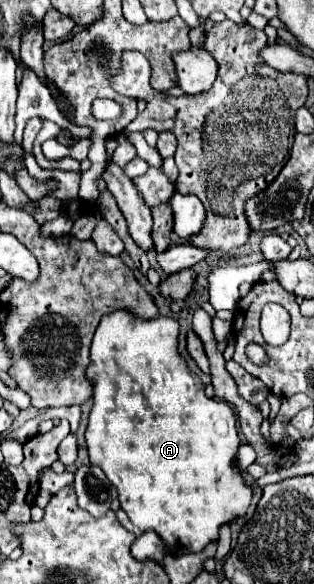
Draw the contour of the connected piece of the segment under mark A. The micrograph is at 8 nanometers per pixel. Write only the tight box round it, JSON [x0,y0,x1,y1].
[86,309,252,554]

